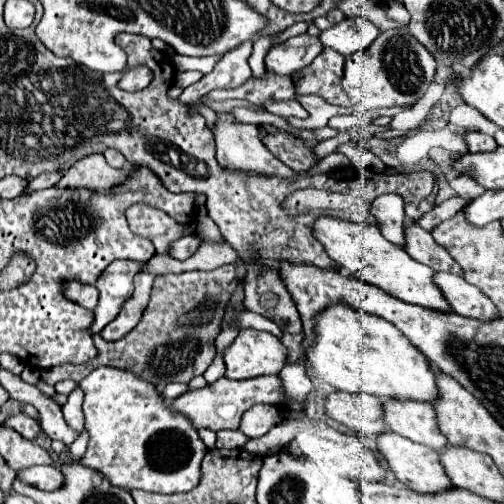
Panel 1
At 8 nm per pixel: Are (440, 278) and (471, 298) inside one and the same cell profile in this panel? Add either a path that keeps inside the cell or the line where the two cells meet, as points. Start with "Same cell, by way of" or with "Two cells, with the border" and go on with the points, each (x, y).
Same cell, by way of (471, 297)

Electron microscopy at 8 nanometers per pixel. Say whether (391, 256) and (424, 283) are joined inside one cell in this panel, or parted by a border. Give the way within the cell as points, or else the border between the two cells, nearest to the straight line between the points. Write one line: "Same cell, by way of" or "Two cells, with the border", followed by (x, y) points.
Same cell, by way of (408, 266)

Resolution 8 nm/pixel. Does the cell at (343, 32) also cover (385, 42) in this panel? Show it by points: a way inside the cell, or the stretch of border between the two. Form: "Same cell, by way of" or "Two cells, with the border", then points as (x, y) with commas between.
Two cells, with the border (345, 58), (367, 50), (381, 32)

